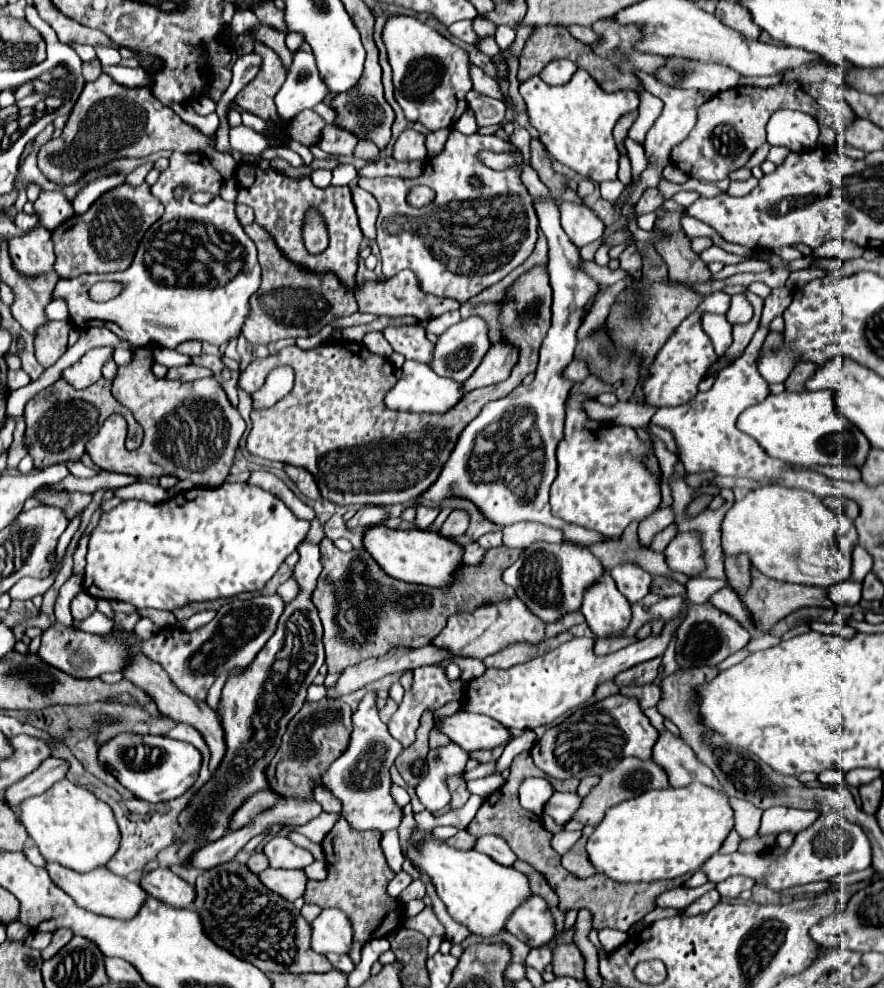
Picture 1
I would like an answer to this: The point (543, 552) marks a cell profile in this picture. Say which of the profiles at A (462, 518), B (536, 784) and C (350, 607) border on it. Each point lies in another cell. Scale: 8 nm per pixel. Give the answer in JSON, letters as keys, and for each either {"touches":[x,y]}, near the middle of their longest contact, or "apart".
{"A":"apart","B":"apart","C":{"touches":[505,569]}}

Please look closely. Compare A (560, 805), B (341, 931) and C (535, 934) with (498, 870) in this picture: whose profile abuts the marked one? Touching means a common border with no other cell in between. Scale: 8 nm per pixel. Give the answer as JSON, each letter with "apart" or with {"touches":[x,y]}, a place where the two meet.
{"A":"apart","B":"apart","C":{"touches":[514,911]}}

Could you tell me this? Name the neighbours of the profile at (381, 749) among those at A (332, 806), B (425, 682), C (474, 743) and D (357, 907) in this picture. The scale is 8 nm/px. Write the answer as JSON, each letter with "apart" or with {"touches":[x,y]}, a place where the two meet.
{"A":{"touches":[332,795]},"B":{"touches":[393,737]},"C":"apart","D":{"touches":[359,830]}}

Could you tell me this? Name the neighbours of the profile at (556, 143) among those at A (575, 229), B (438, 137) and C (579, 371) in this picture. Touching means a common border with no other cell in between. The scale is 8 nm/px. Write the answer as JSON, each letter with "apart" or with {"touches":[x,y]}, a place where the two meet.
{"A":"apart","B":"apart","C":"apart"}

